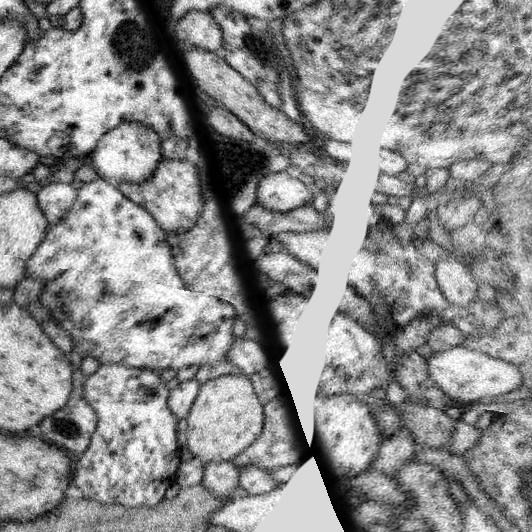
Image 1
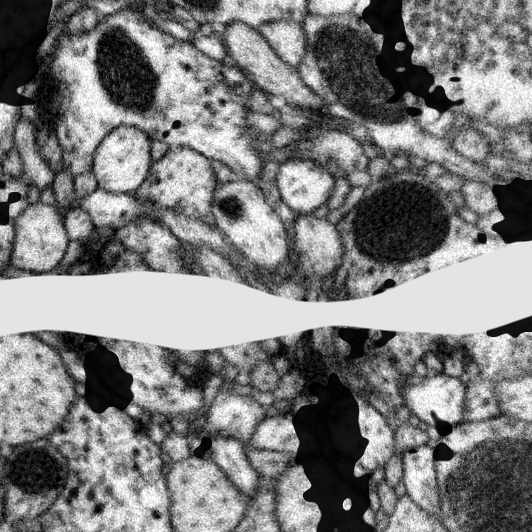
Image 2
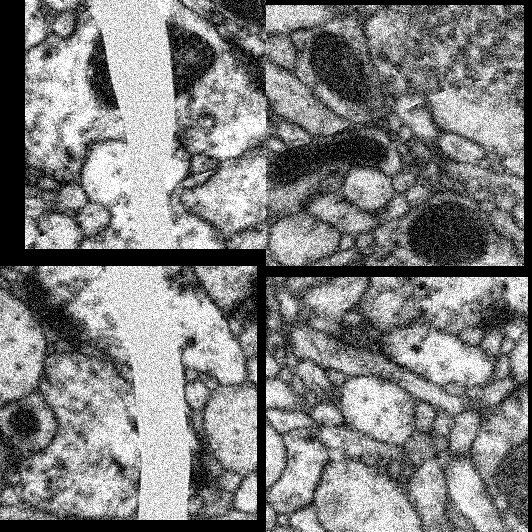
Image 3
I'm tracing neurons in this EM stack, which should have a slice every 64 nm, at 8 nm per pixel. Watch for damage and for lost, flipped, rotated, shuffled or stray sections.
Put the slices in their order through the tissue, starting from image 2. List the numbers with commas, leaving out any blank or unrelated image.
2, 3, 1

